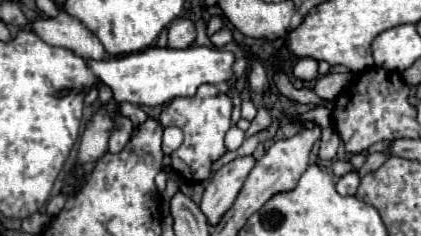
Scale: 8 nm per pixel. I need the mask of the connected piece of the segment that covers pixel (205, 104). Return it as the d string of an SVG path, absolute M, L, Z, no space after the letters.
M201 84L197 88L197 94L191 98L175 98L169 106L163 108L159 122L163 126L179 126L185 134L183 144L171 154L173 170L179 172L179 176L187 182L205 180L211 176L211 162L221 158L227 148L223 144L225 132L231 128L231 98L229 94L221 92L213 84Z

